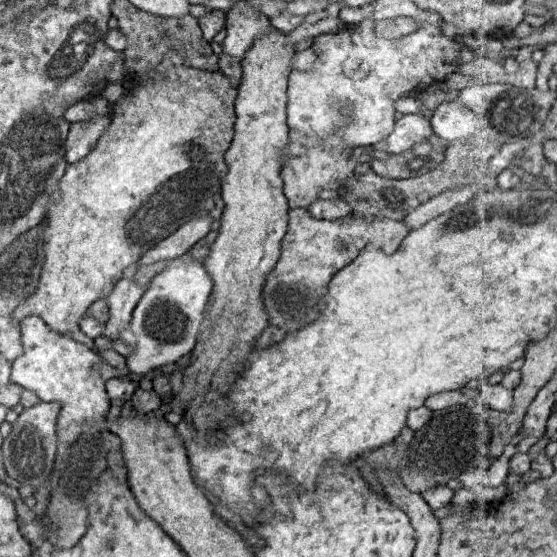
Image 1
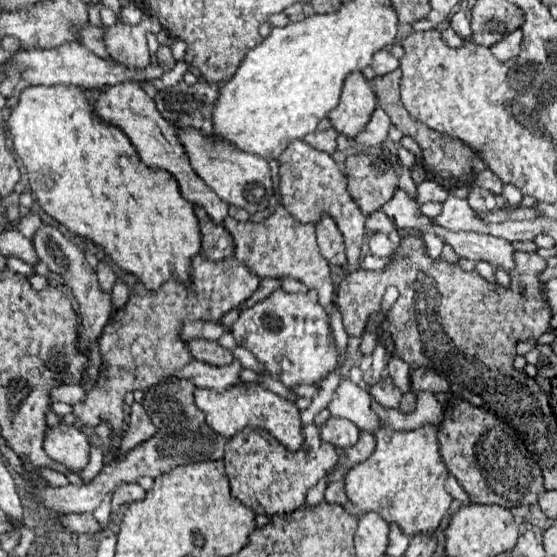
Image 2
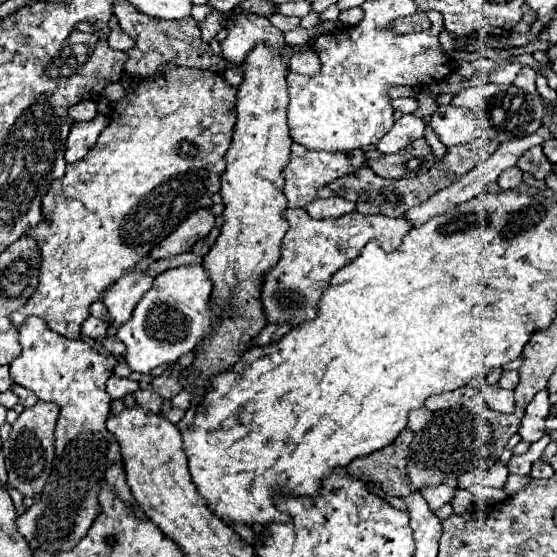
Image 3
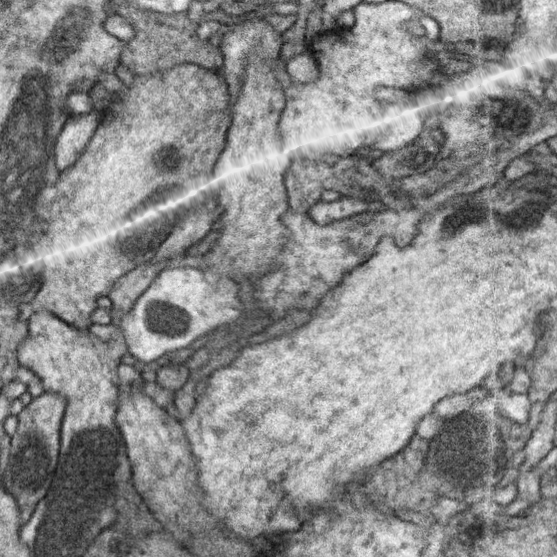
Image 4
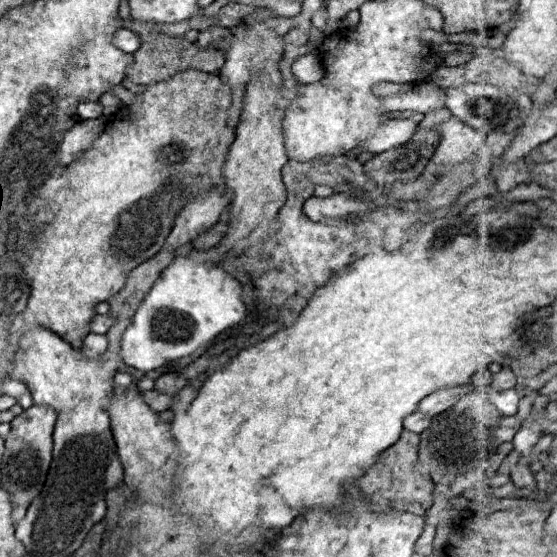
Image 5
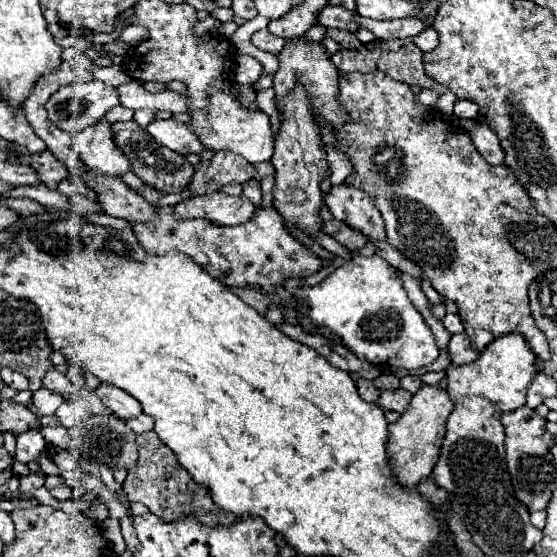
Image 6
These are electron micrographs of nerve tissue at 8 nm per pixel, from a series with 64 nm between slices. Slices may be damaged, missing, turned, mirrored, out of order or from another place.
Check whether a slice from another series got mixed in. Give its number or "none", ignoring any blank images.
2

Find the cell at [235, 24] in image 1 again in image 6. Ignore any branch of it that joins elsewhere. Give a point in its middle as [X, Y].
[301, 63]

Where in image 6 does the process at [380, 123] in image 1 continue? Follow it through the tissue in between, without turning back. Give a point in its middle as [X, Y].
[171, 53]

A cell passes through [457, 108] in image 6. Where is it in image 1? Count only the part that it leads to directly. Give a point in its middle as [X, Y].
[79, 111]

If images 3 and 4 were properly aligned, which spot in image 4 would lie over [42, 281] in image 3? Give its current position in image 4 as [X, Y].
[49, 278]

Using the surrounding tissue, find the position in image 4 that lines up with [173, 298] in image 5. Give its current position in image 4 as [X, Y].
[169, 295]

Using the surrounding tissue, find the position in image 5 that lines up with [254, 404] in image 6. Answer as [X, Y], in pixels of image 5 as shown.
[302, 404]

